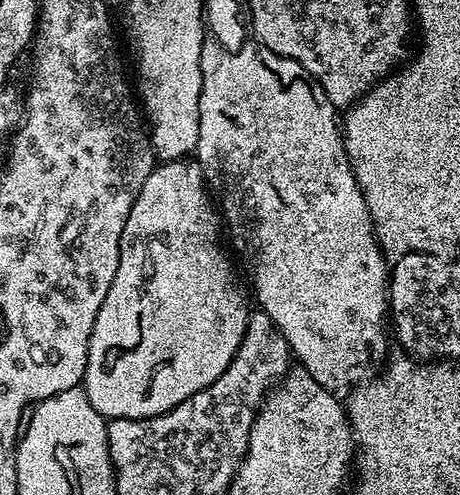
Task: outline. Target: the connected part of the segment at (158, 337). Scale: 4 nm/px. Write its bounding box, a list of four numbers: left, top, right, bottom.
[81,159,249,419]

